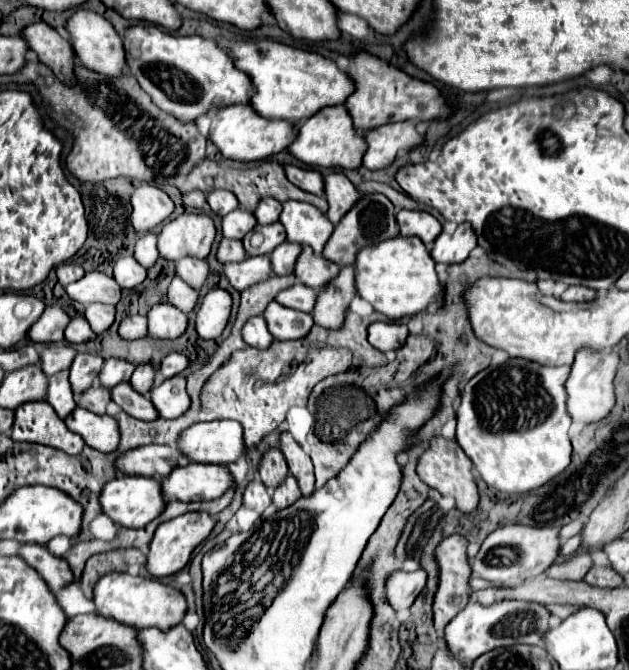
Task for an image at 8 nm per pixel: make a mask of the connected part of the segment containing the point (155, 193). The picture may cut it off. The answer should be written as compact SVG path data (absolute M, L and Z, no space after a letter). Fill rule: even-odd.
M142 183L132 193L132 215L130 221L138 233L150 231L170 217L174 211L172 199L158 187Z

